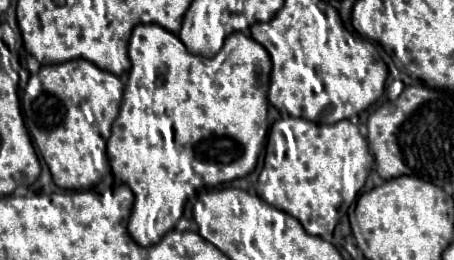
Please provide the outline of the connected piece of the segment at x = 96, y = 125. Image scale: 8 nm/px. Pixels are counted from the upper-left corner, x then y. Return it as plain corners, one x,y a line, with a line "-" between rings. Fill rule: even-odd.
86,59
46,65
30,76
22,97
24,123
58,187
92,189
109,168
106,142
122,101
122,81

